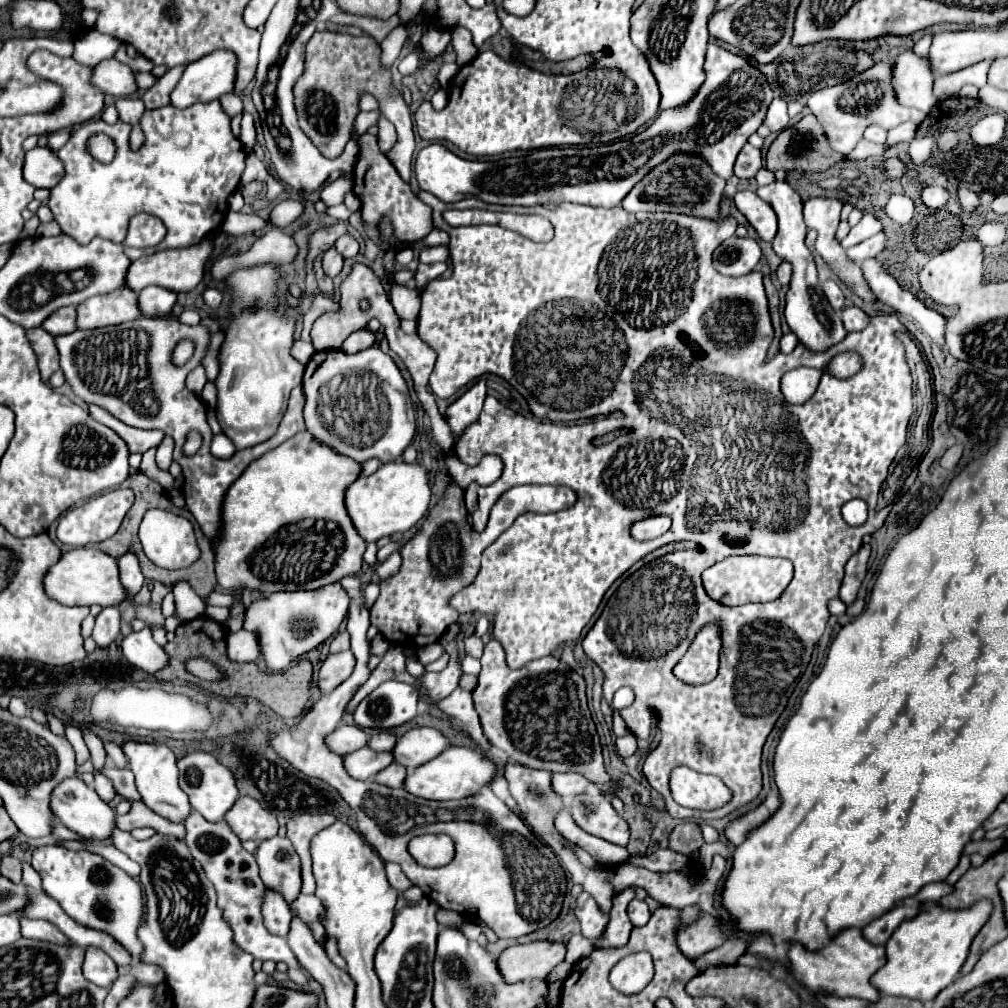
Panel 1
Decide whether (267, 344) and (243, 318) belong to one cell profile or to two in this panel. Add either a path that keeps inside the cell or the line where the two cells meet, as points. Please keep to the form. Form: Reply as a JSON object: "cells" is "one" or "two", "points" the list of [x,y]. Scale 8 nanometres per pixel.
{"cells":"one","points":[[263,342]]}

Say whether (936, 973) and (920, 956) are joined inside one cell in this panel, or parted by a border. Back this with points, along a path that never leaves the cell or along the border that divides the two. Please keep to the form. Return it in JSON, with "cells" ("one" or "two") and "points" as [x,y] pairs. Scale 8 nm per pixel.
{"cells":"one","points":[[925,968]]}

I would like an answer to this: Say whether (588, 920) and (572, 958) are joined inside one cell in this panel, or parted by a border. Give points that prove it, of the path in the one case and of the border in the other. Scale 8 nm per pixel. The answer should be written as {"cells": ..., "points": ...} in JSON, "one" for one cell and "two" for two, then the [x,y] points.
{"cells":"two","points":[[578,931],[585,938],[595,941]]}

